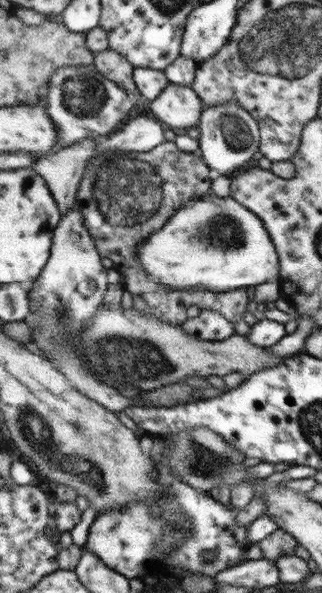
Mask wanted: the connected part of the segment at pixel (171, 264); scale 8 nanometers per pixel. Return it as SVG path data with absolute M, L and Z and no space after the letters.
M213 193L188 199L163 229L138 245L138 257L146 272L157 283L168 284L173 290L233 291L269 283L280 277L279 255L260 216L231 196L222 198Z

